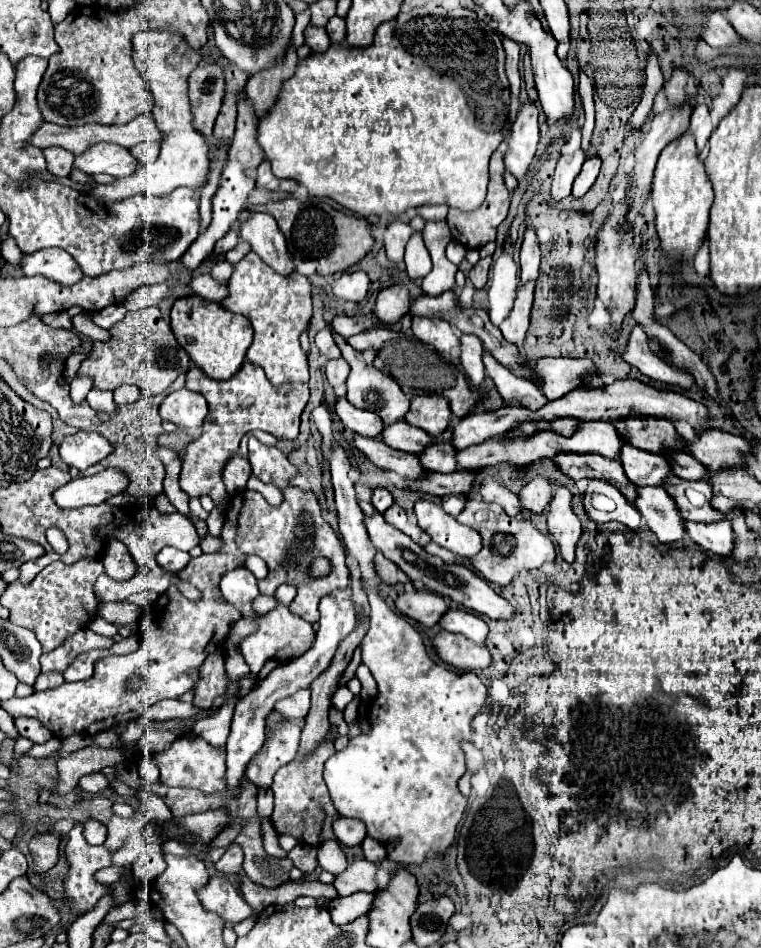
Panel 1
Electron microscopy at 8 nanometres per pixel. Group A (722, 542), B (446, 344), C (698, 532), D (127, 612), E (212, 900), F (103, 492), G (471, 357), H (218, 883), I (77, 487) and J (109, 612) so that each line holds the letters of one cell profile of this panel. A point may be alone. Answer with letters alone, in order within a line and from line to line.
A C
B
D J
E H
F I
G

